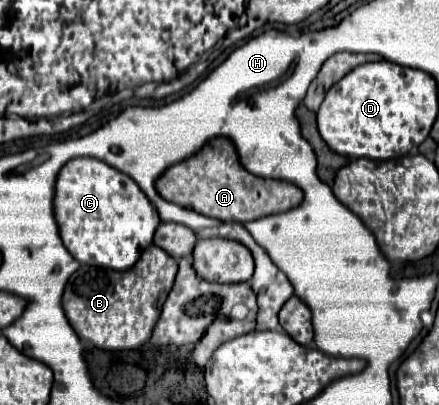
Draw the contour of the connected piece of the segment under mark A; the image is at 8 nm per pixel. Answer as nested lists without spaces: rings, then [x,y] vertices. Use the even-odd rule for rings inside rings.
[[[225,136],[209,140],[195,156],[165,170],[155,188],[165,200],[173,204],[191,208],[209,218],[241,224],[263,216],[287,212],[299,206],[303,200],[303,190],[297,188],[295,184],[285,180],[261,178],[247,172],[239,162],[235,144]]]

